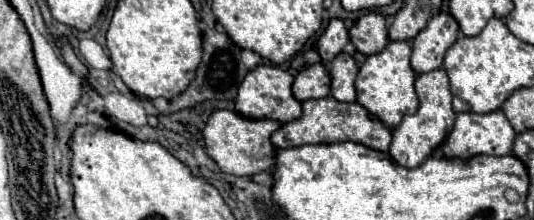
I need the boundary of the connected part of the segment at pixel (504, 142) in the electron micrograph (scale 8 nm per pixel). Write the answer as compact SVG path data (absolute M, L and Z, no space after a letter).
M495 110L489 114L461 112L461 114L457 114L455 126L453 126L451 134L447 136L447 140L443 142L441 150L445 156L459 156L459 158L467 158L467 156L475 156L475 154L505 156L505 154L511 154L513 140L515 140L515 130L509 124L509 120L505 118L503 110Z

